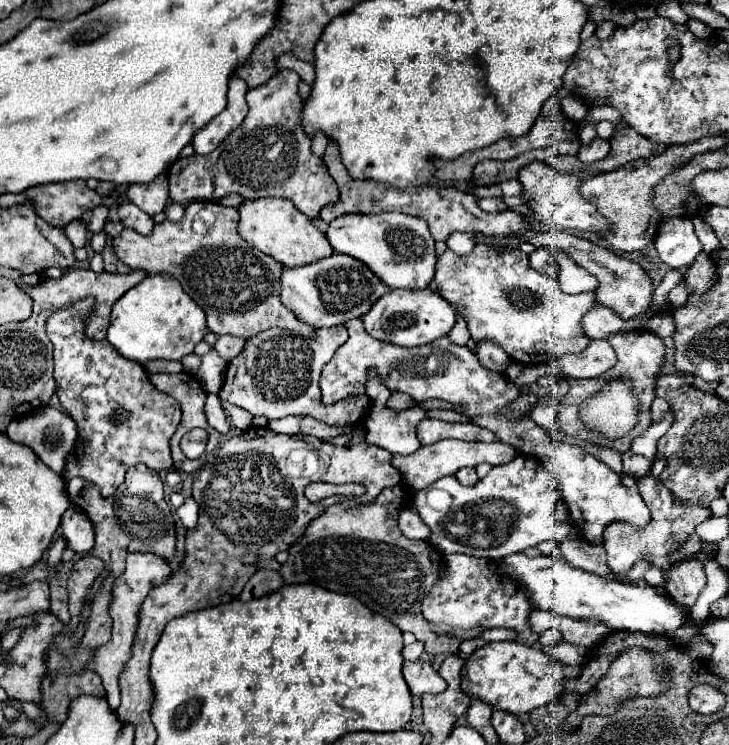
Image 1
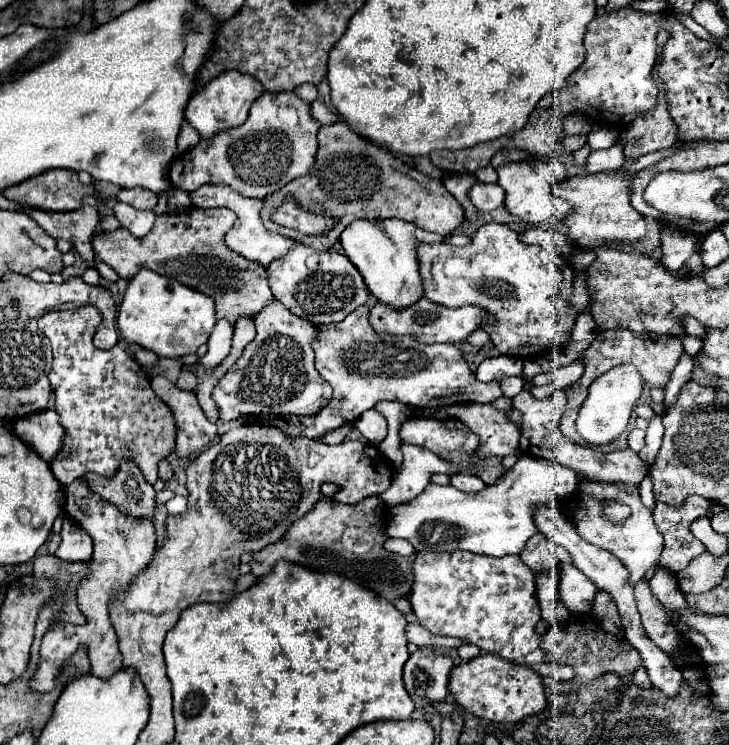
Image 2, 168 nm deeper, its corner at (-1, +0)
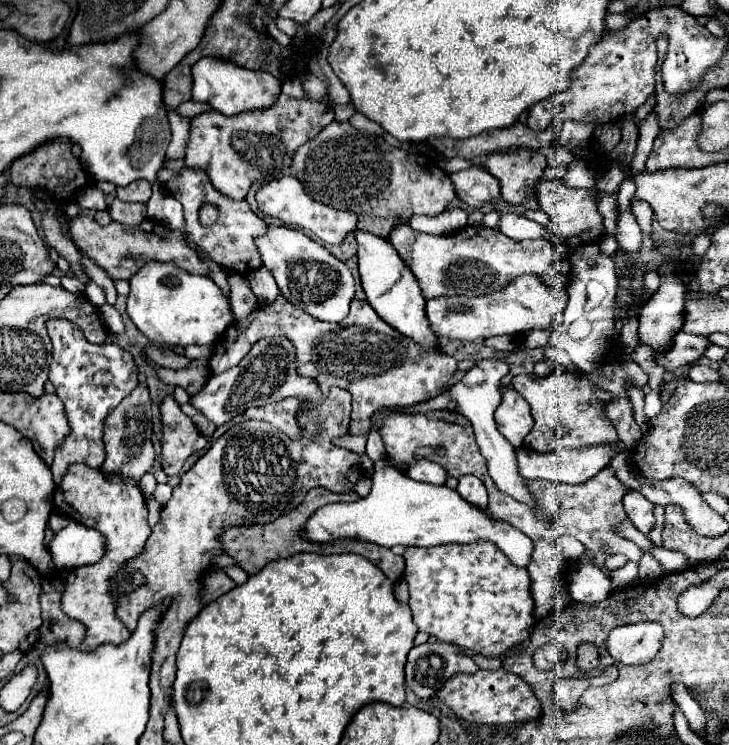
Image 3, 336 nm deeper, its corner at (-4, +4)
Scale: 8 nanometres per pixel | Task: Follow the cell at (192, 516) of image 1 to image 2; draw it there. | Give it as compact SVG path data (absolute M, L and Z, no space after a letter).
M176 495L174 499L170 499L170 501L166 503L166 507L168 507L168 513L170 513L170 515L180 515L180 513L184 513L184 511L188 509L188 499Z

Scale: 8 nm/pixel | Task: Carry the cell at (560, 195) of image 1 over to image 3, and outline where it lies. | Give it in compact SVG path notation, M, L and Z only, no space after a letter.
M515 149L507 153L493 153L485 159L483 167L499 181L501 199L517 205L523 203L535 183L541 179L547 159L539 151Z

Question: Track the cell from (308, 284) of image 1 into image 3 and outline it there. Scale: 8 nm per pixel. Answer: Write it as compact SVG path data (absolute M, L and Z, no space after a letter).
M269 227L267 233L263 233L255 239L255 243L257 243L263 265L273 273L273 277L281 289L281 295L289 303L293 303L295 307L301 307L303 311L307 311L309 315L313 315L321 321L341 321L347 317L349 303L355 293L355 281L353 281L353 275L347 269L347 265L341 263L337 257L333 257L323 245L309 239L303 231L287 229L287 227Z

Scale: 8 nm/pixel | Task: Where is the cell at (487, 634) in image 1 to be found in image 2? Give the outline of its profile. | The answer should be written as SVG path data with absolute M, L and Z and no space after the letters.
M408 623L405 628L405 635L408 641L412 641L418 647L435 646L458 649L460 645L466 643L464 639L430 633L424 627L420 627L418 623Z

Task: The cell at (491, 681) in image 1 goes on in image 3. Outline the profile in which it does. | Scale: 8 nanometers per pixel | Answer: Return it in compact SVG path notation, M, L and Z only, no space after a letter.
M479 669L473 675L455 675L445 683L437 697L463 721L477 723L477 725L511 725L537 719L541 715L541 705L533 695L533 689L523 683L513 673L503 669L499 671L483 671Z

